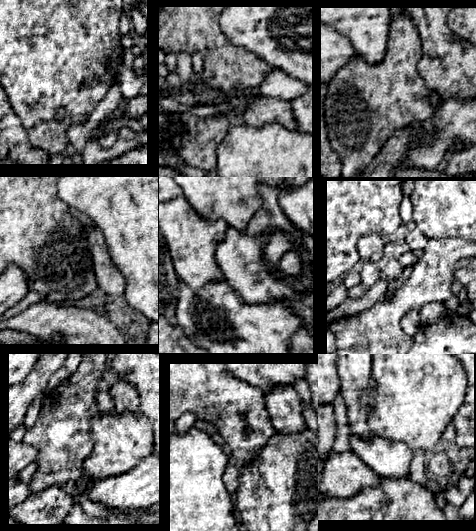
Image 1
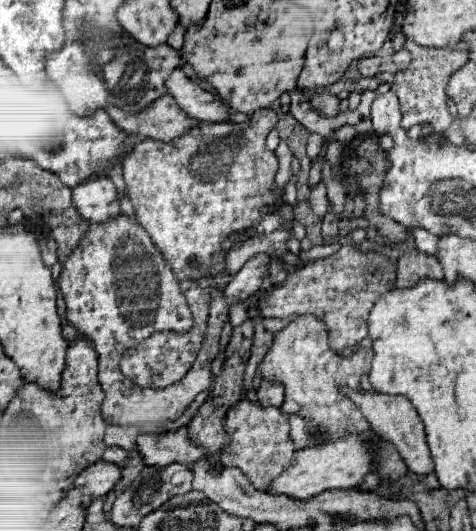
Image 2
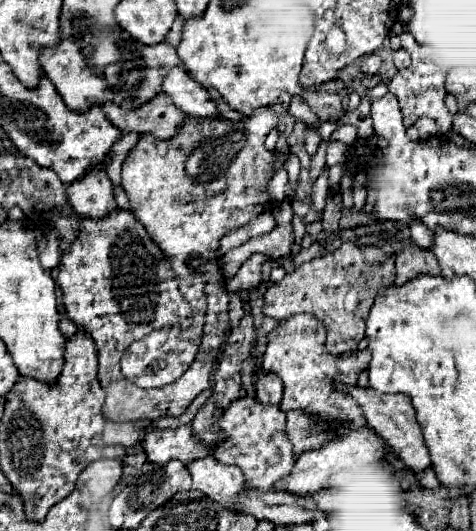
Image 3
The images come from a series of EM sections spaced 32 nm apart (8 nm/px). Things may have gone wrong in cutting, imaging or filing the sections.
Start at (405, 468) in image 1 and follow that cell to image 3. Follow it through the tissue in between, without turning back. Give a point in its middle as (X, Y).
(197, 102)

